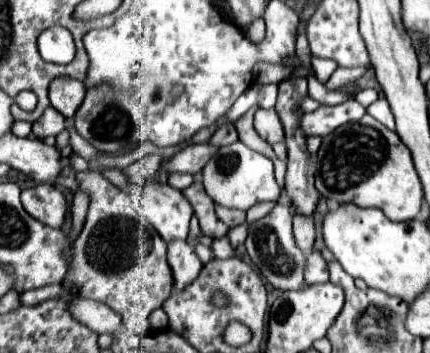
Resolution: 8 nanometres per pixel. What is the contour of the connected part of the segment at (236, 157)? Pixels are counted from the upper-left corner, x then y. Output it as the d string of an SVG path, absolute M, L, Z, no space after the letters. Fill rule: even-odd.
M240 140L230 146L222 146L216 152L216 156L202 170L202 182L204 182L208 196L216 204L226 206L226 208L236 208L236 210L248 210L258 202L278 200L278 196L280 196L280 188L274 180L272 160L266 158L264 154L248 148Z

